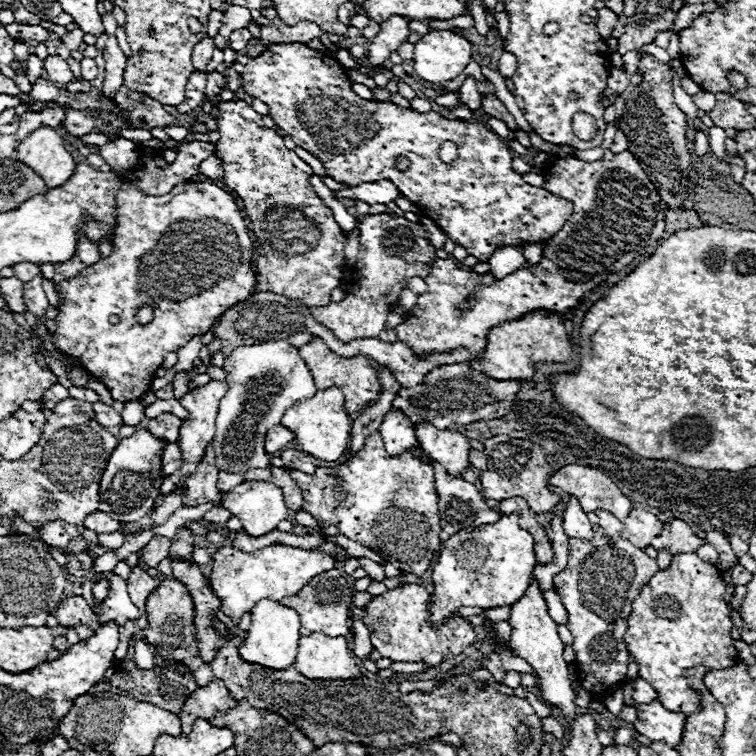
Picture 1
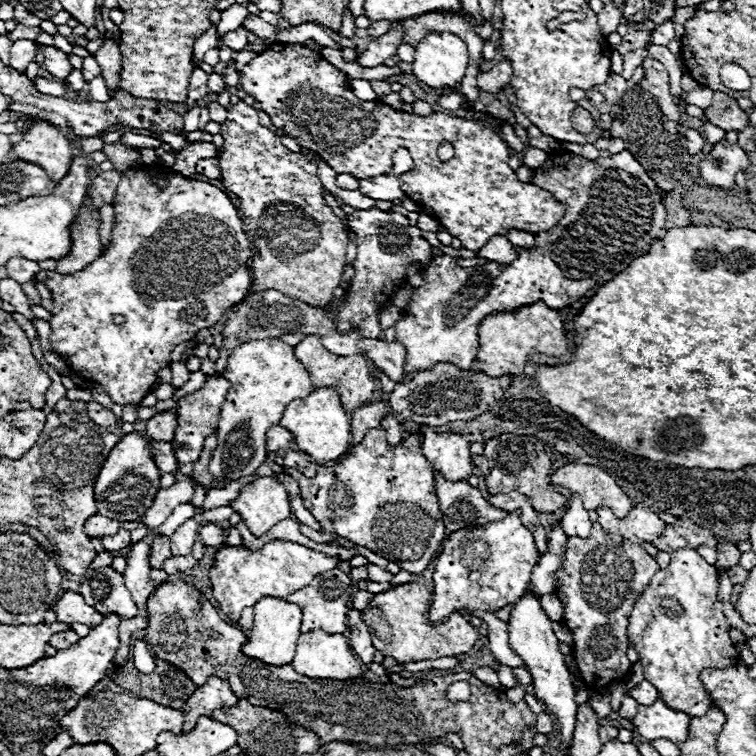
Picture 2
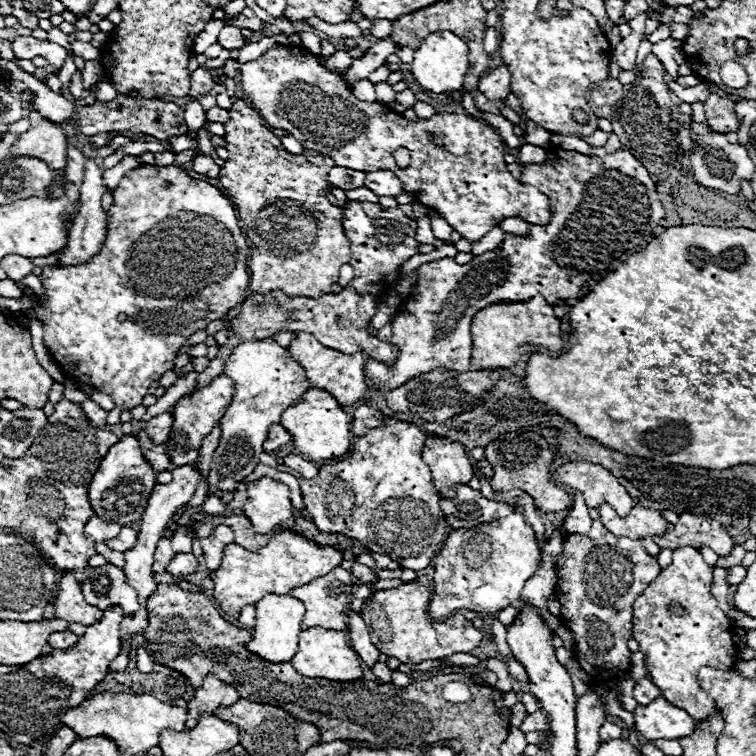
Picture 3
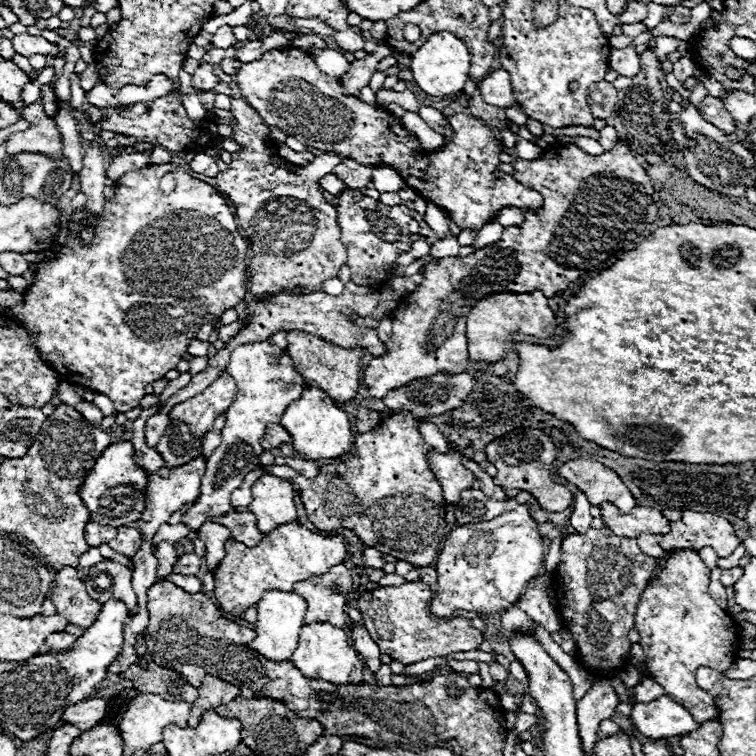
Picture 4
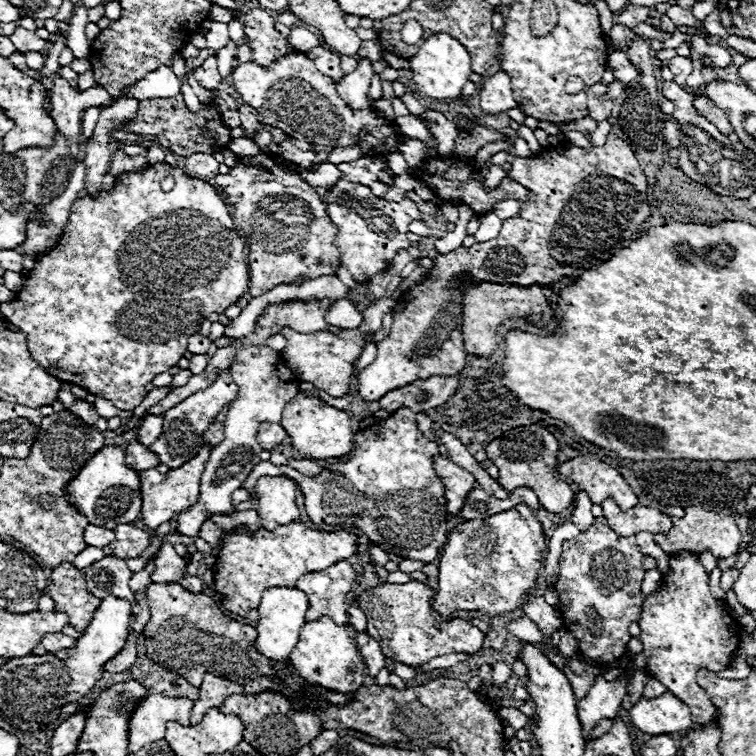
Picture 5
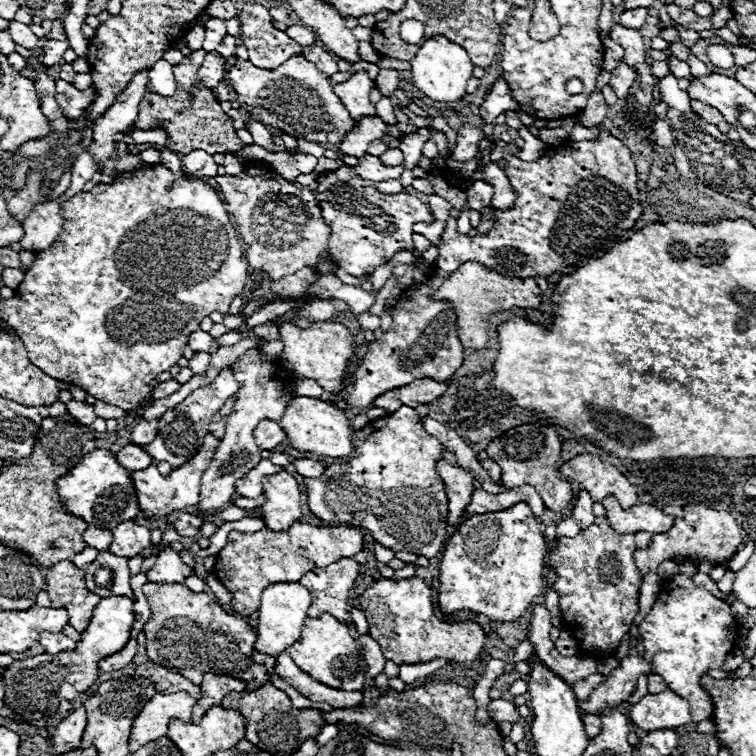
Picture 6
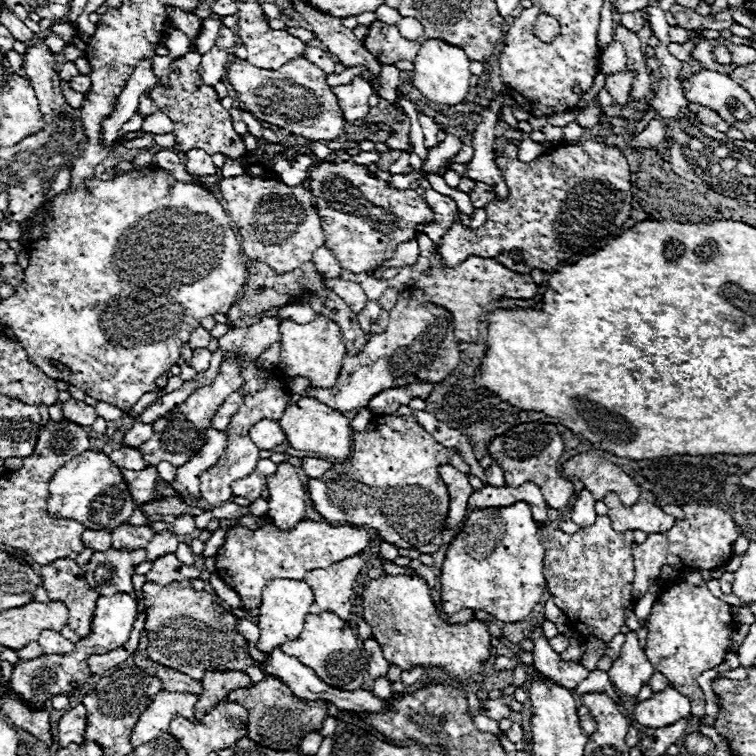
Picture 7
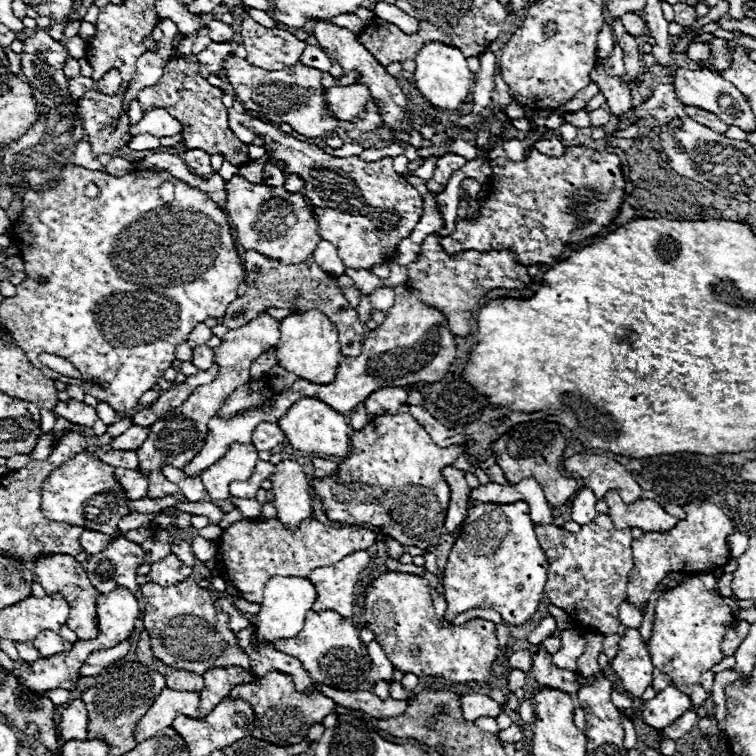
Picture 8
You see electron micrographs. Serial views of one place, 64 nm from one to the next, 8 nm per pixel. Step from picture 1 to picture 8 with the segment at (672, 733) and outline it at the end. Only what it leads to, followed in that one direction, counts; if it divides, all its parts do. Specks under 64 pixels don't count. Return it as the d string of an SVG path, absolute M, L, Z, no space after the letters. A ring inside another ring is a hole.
M670 684L662 692L658 692L652 700L644 702L644 706L640 708L640 716L648 726L662 730L670 726L676 718L680 718L680 714L684 714L690 706L692 706L690 698Z

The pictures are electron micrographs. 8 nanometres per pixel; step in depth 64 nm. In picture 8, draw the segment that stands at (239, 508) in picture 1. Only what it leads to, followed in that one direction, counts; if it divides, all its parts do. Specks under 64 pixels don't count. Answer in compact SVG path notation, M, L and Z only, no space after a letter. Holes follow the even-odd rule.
M284 460L276 464L276 472L270 476L274 492L276 518L296 530L302 520L312 516L312 488L298 462Z

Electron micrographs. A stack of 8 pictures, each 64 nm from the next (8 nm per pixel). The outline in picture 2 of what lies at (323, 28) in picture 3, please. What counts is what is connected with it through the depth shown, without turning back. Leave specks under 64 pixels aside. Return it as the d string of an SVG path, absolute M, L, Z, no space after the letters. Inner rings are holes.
M346 8L344 14L342 14L342 32L340 32L340 36L344 36L344 38L352 38L352 36L354 36L354 30L356 30L354 16L352 16L350 8Z

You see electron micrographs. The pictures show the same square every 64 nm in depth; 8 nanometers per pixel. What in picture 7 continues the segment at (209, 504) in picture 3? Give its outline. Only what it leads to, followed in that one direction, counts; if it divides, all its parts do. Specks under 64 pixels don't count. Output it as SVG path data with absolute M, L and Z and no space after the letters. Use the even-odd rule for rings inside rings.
M244 360L244 366L240 366L240 376L244 378L244 386L240 388L240 394L244 396L238 412L230 418L226 434L228 434L228 446L224 450L224 460L220 458L212 468L208 468L202 476L200 476L200 496L202 500L206 500L212 508L222 506L224 502L228 502L234 494L232 494L232 482L246 478L258 464L260 460L260 450L256 448L256 444L250 440L250 428L260 422L262 418L270 418L270 420L280 420L280 416L284 414L284 408L288 406L288 386L286 386L286 378L276 376L272 370L260 370L256 366L254 360ZM182 514L174 520L174 532L176 532L176 534L192 534L194 530L196 530L196 526L194 526L194 516Z

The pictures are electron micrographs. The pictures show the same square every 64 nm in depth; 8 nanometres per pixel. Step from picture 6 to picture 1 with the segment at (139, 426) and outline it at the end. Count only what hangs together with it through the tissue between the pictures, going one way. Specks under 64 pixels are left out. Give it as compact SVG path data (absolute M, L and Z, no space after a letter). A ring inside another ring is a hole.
M160 414L156 418L152 418L148 422L148 430L158 436L158 438L164 438L168 442L176 442L178 436L180 436L180 426L182 426L182 420L176 418L174 414Z

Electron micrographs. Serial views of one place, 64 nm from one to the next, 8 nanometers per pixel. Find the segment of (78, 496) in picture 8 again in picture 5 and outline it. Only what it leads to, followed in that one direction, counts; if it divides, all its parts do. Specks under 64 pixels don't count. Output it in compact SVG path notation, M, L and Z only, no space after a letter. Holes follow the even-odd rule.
M104 446L104 450L96 452L92 460L80 470L74 482L68 486L68 496L76 504L76 508L86 514L90 524L116 528L118 524L130 524L140 518L142 510L142 494L140 494L140 476L136 470L126 464L126 448L120 446Z

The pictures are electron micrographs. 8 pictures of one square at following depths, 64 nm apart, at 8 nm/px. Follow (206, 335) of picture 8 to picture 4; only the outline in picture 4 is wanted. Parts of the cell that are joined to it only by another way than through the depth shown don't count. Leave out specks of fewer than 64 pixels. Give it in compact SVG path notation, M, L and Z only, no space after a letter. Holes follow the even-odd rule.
M192 338L190 340L190 344L188 344L188 354L190 356L206 356L208 354L208 342L200 342L200 340L196 340L196 338Z

